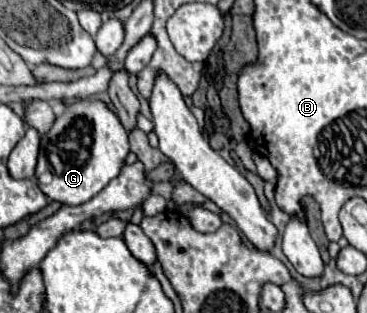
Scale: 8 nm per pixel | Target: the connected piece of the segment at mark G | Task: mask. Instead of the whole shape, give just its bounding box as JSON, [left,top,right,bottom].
[37,99,127,205]

